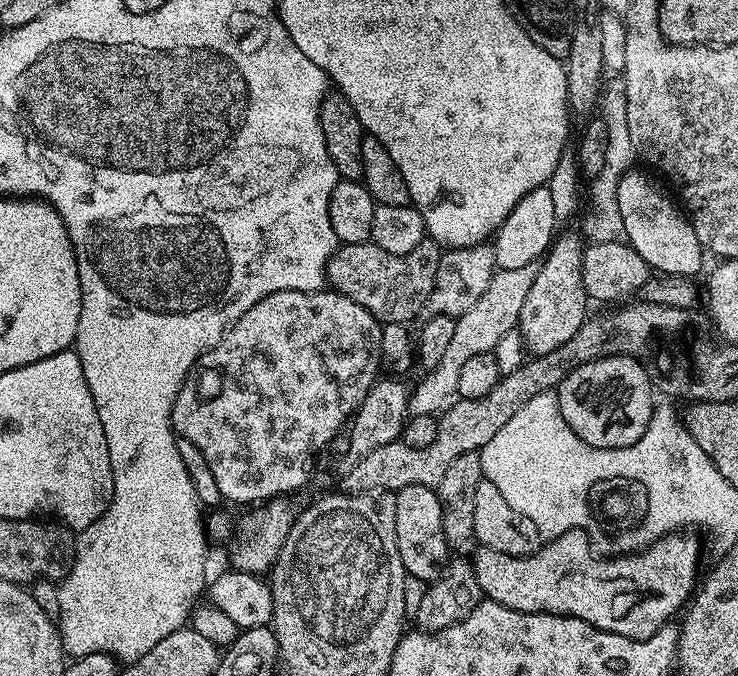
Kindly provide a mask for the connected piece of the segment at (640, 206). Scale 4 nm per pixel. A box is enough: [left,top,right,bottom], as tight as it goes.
[618,170,706,277]

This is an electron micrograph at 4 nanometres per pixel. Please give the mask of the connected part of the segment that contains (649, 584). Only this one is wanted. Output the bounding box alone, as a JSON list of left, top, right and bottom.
[470,528,700,640]

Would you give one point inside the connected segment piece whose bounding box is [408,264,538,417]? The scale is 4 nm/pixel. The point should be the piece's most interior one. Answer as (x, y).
(498, 311)

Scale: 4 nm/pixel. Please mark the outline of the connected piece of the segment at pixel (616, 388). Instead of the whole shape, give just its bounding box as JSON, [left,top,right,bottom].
[555,356,654,448]

